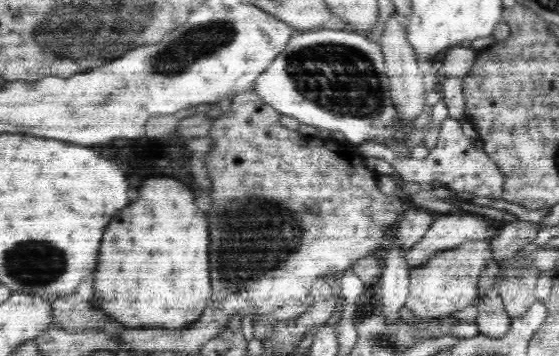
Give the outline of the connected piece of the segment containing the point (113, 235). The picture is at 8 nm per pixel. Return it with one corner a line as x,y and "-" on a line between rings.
171,177
147,179
139,191
139,201
121,209
105,229
96,269
93,298
111,321
125,328
185,328
197,321
210,302
212,287
209,225
205,213
195,207
195,193

